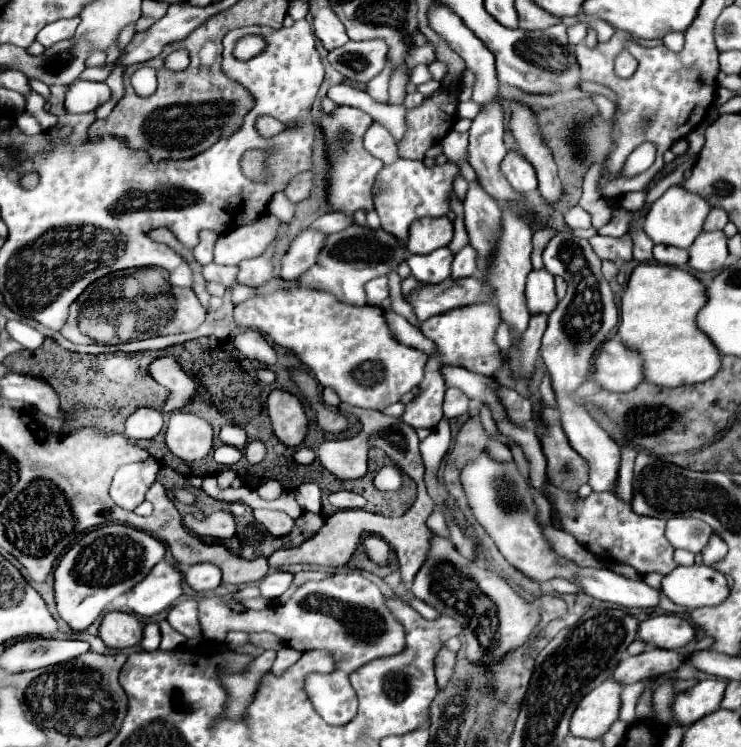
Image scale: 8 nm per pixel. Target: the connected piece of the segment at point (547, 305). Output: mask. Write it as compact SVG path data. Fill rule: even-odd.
M545 268L531 270L527 276L525 296L527 296L527 306L531 314L539 314L539 312L549 314L557 306L553 276Z

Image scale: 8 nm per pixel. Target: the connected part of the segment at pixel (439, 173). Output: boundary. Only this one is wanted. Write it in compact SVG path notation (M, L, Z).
M397 160L383 166L375 178L375 186L379 188L379 192L375 194L375 210L385 232L397 236L397 240L405 244L413 220L419 220L423 216L447 216L451 210L449 204L453 194L453 180L459 174L461 170L455 162L447 162L441 166L433 164L429 168L421 160Z

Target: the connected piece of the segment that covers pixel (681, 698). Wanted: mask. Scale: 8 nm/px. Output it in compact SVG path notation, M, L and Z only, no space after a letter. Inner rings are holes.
M703 680L679 692L671 704L671 714L679 726L689 726L719 708L725 690L723 680Z

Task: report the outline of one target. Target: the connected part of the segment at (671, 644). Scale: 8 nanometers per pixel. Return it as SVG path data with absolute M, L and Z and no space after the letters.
M663 614L663 616L653 616L653 618L643 620L639 624L637 636L643 642L653 644L657 648L679 650L687 646L689 642L693 642L695 626L691 626L691 622L681 616Z

